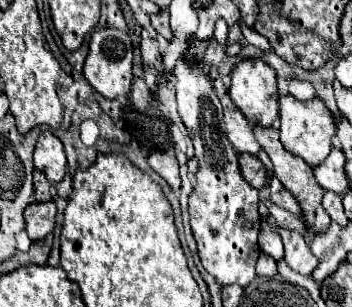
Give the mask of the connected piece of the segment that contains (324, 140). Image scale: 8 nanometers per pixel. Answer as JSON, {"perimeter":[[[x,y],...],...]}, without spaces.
{"perimeter":[[[290,94],[280,96],[280,140],[290,154],[300,156],[310,166],[316,166],[330,154],[334,132],[336,124],[332,120],[332,112],[318,96],[306,102],[296,100]]]}

